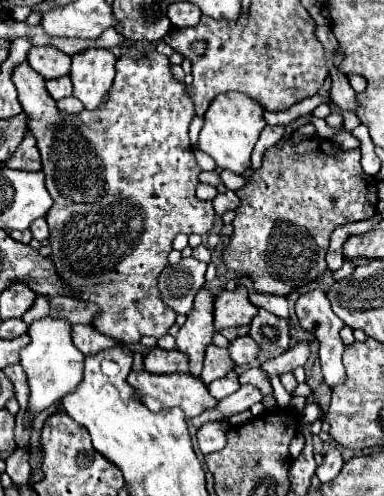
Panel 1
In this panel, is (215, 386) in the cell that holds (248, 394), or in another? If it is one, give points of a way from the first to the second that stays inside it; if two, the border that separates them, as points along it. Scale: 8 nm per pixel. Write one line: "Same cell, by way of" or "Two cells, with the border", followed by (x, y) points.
Two cells, with the border (218, 400), (222, 400), (226, 397), (229, 397), (230, 395), (232, 395), (232, 393), (238, 391), (241, 385)

